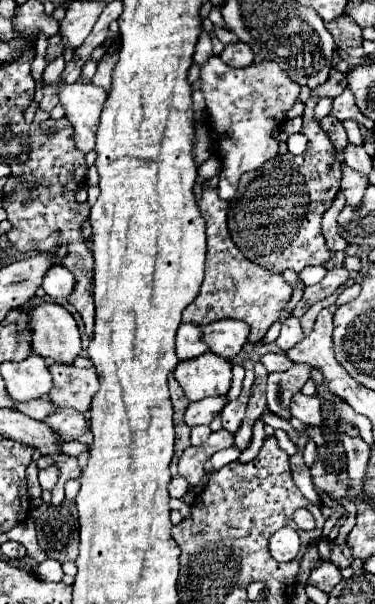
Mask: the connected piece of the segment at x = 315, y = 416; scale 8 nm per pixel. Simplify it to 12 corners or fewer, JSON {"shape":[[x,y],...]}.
{"shape":[[297,392],[289,412],[303,424],[324,425],[319,398]]}

